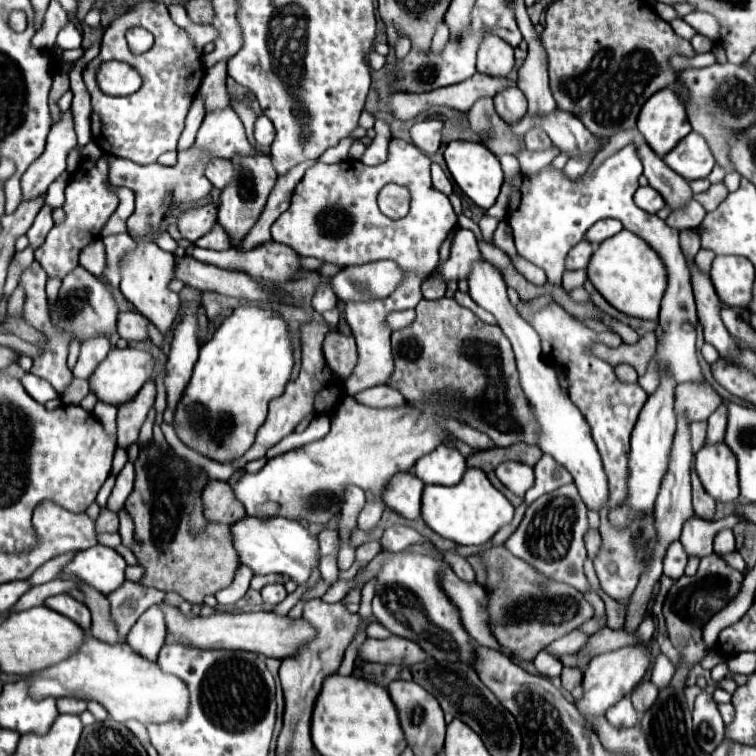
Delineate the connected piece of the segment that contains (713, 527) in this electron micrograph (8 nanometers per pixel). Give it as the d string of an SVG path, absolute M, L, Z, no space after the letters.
M691 516L685 520L685 528L681 532L681 544L689 556L703 558L705 554L713 554L713 538L719 528L733 528L739 520L735 516L727 516L717 522L701 520L699 516Z

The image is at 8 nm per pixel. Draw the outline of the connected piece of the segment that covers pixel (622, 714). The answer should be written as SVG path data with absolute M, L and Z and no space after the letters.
M625 696L621 702L617 702L606 712L606 719L613 726L637 726L639 722L639 714L635 712L631 700Z

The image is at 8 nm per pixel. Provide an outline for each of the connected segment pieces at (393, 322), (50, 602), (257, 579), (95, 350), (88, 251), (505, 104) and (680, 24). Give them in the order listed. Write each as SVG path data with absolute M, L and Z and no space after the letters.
M403 310L403 312L391 312L389 314L389 328L391 330L399 330L399 328L405 328L407 324L411 324L415 318L415 312L413 310Z
M57 594L57 596L47 598L43 604L47 608L51 608L55 612L61 612L63 616L71 618L83 630L91 628L91 612L89 612L89 608L85 604L81 604L81 602L77 602L73 596L69 596L69 594Z
M279 574L255 575L251 580L251 588L261 590L267 584L285 584L287 580L289 580L288 577Z
M95 336L93 340L85 340L81 344L81 354L73 368L73 376L87 380L91 372L99 366L99 362L107 356L109 350L111 350L109 336Z
M97 238L95 242L91 242L91 244L81 252L79 264L81 264L85 270L89 270L93 276L97 276L97 278L103 276L103 270L105 270L105 246L103 246L101 238Z
M507 88L495 96L495 110L507 124L515 124L525 116L527 100L519 88Z
M673 20L673 22L671 22L671 28L677 32L677 36L681 36L681 38L685 38L685 40L691 40L691 38L697 34L697 30L691 28L685 20Z

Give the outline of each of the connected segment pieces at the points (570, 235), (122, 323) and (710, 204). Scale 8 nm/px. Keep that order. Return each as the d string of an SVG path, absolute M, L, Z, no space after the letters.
M627 144L619 152L615 152L611 158L607 158L595 174L585 174L581 180L571 182L563 176L561 170L553 170L547 166L537 176L525 176L519 174L513 180L505 180L511 184L511 200L509 200L509 212L507 220L513 228L515 248L521 256L525 256L535 266L543 268L547 274L547 280L551 284L561 284L561 276L565 272L565 256L567 252L583 240L585 232L603 218L615 218L621 220L623 228L641 236L655 252L661 256L661 262L667 270L667 290L661 300L661 314L659 314L659 326L663 328L663 336L657 344L655 356L647 368L647 374L638 378L641 388L645 388L647 394L655 392L659 374L655 370L655 364L671 368L677 382L701 382L703 374L697 362L697 350L695 350L695 326L697 326L697 312L695 312L695 300L689 280L689 268L685 262L685 256L679 248L679 232L669 228L661 218L647 214L645 210L637 208L633 202L633 194L637 190L637 180L643 174L641 160L637 156L637 144Z
M121 312L119 320L119 336L125 338L127 342L143 342L149 340L149 320L137 312Z
M719 182L719 184L713 184L707 192L701 192L701 194L695 194L693 198L707 210L707 212L711 212L711 210L715 210L725 198L727 198L727 188L725 188L725 184L723 182Z

